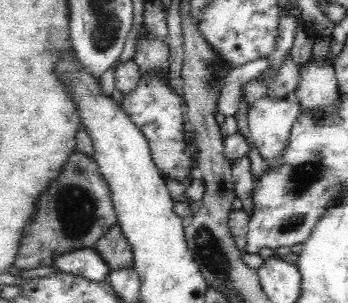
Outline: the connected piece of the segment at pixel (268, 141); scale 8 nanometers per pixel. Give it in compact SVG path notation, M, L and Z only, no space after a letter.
M292 93L285 99L262 98L248 110L253 149L257 150L265 165L272 166L285 149L293 123L302 113L300 103Z

